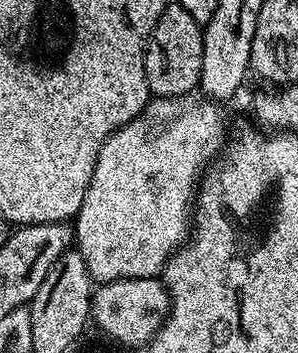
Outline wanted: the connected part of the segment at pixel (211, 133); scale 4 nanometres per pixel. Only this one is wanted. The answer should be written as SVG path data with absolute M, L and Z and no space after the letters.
M201 94L176 96L166 100L153 98L145 105L145 110L140 116L134 118L130 124L125 124L119 130L115 130L115 134L111 134L107 138L107 142L103 142L103 150L99 150L99 158L95 162L95 174L87 186L87 194L83 194L83 206L75 217L75 244L78 249L83 250L89 277L92 278L94 285L100 286L123 278L160 277L164 273L167 261L171 259L178 248L188 241L191 235L191 209L195 204L195 193L198 191L199 181L210 163L217 159L227 143L225 116L221 113L221 108L220 103Z

